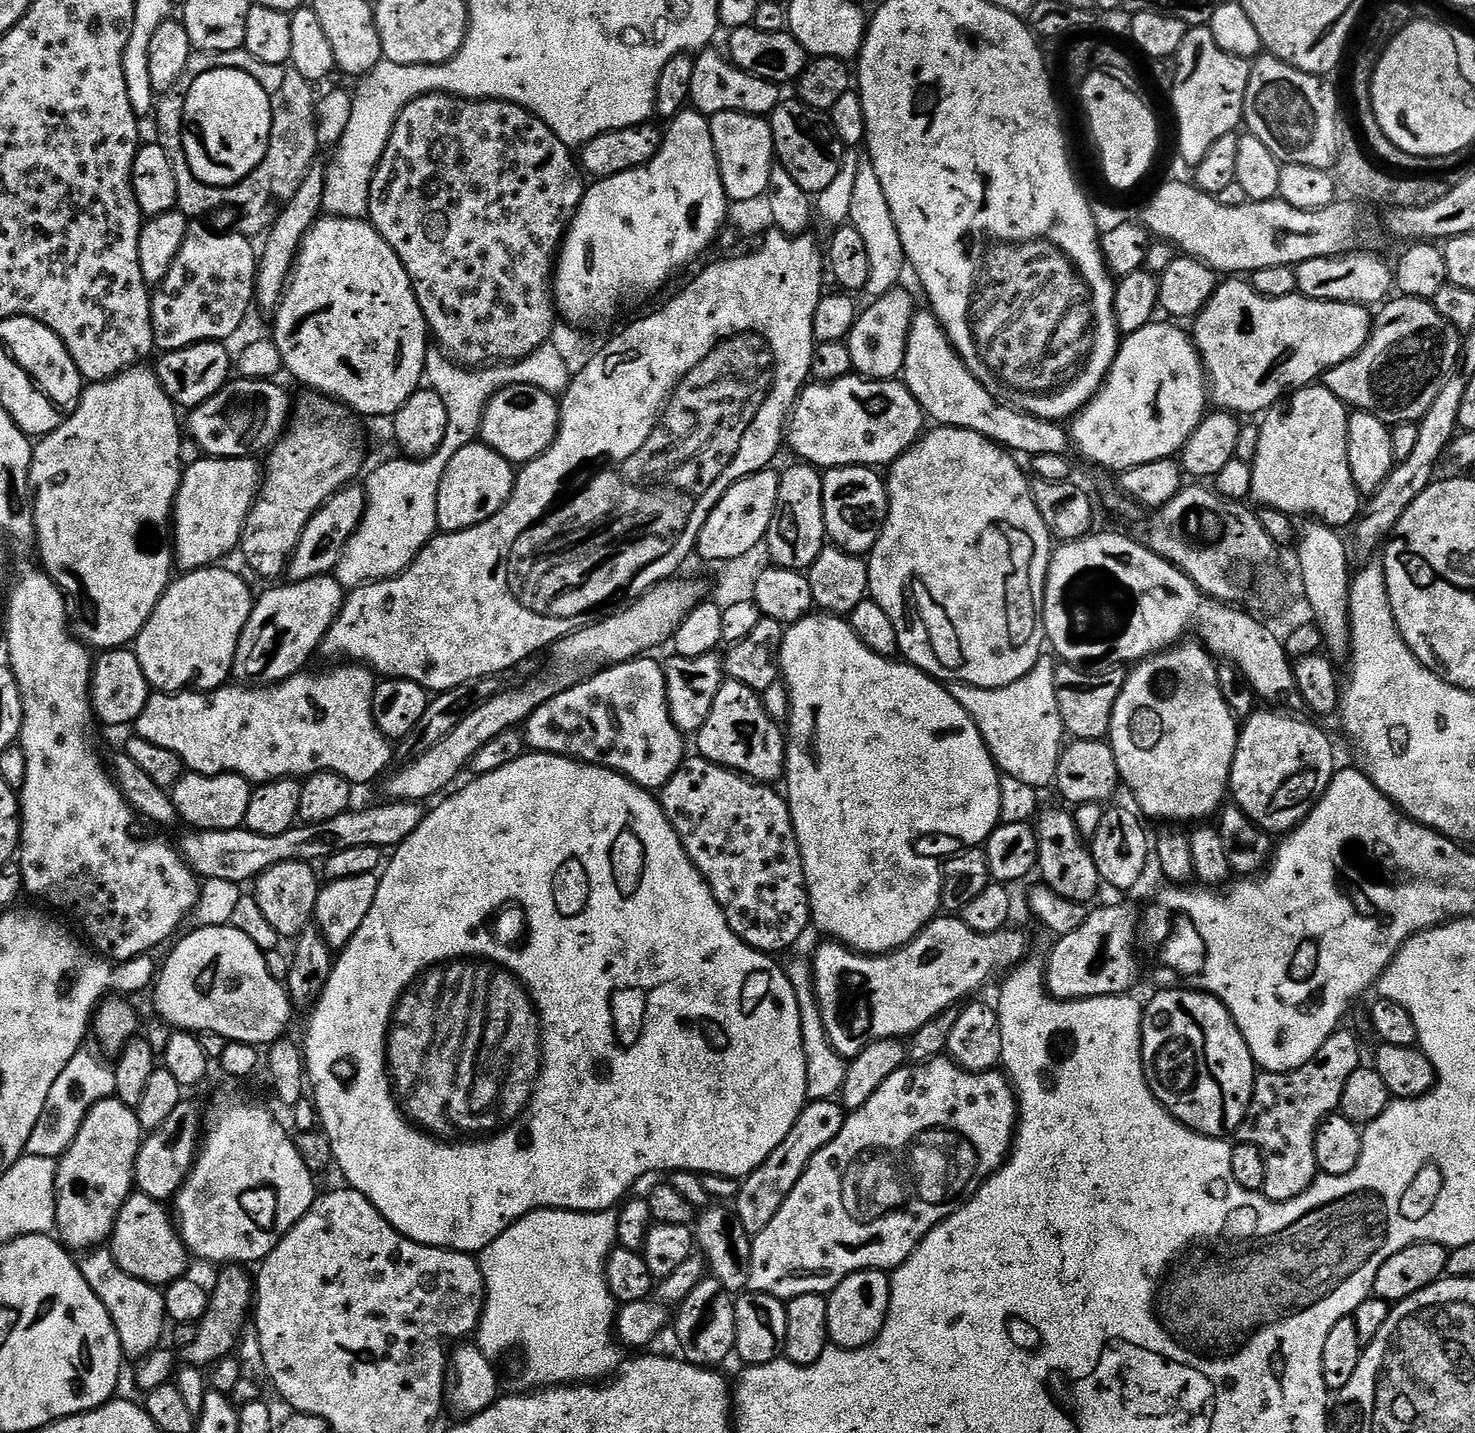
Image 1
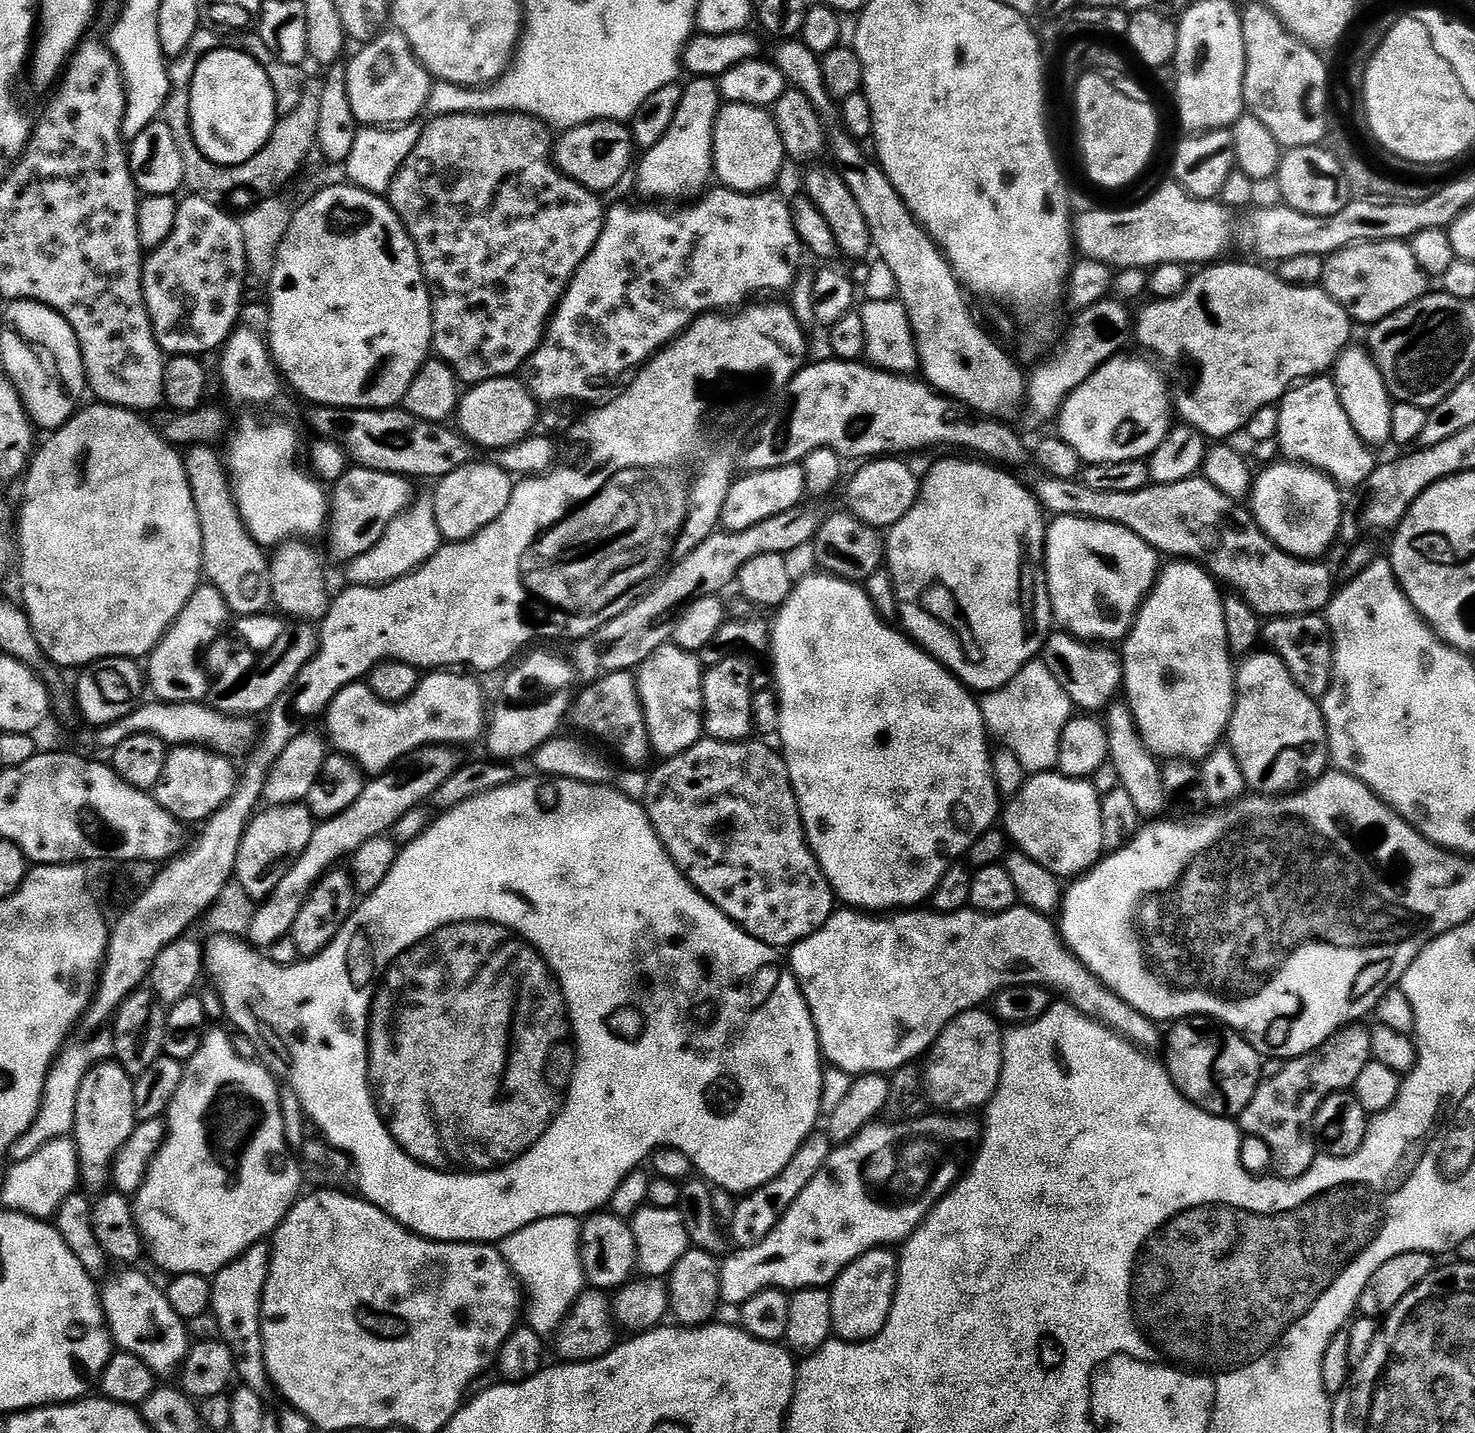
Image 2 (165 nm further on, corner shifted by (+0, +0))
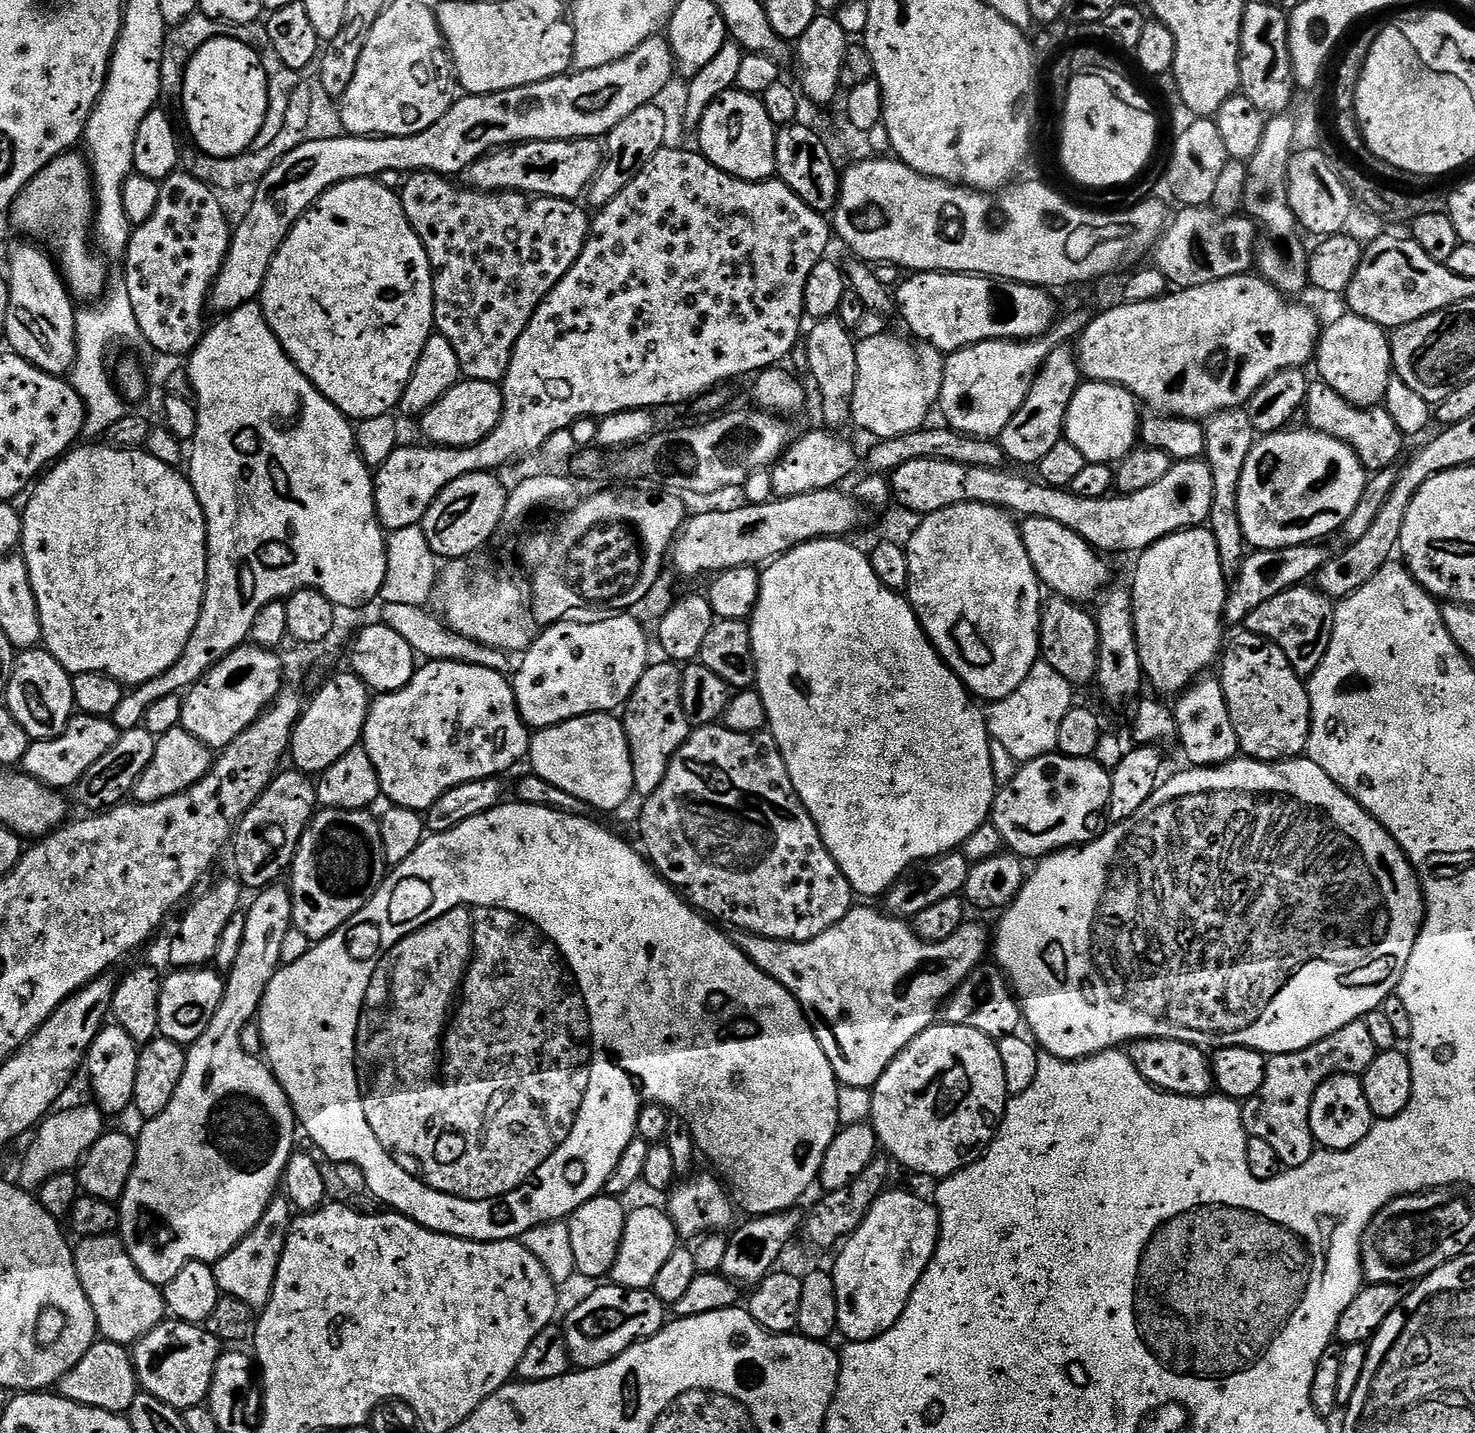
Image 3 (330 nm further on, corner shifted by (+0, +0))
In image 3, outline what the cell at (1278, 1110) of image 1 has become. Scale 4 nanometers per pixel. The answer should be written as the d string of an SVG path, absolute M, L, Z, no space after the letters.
M1362 1019L1342 1026L1342 1030L1334 1030L1334 1034L1314 1042L1306 1050L1268 1056L1266 1078L1262 1082L1258 1094L1254 1094L1248 1100L1243 1101L1242 1104L1245 1132L1254 1138L1262 1138L1262 1142L1267 1142L1278 1153L1280 1163L1285 1169L1301 1168L1312 1157L1314 1151L1314 1141L1310 1130L1310 1102L1314 1098L1318 1086L1322 1086L1322 1082L1326 1078L1338 1074L1350 1074L1351 1076L1363 1074L1370 1066L1370 1062L1374 1062L1376 1053L1374 1038L1370 1038L1370 1030Z

